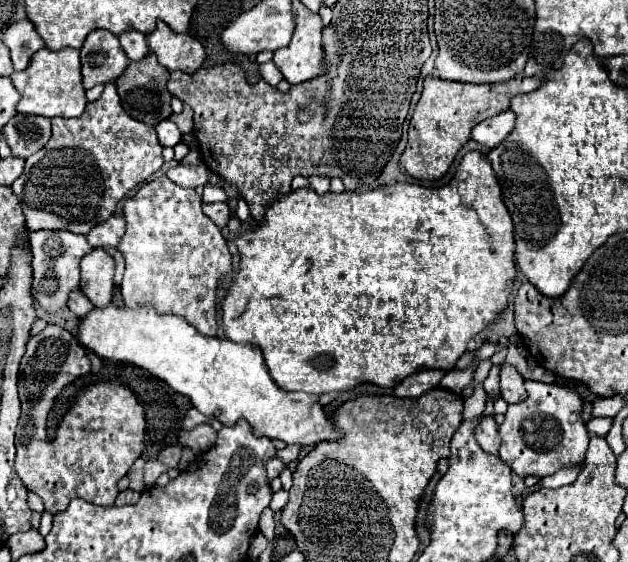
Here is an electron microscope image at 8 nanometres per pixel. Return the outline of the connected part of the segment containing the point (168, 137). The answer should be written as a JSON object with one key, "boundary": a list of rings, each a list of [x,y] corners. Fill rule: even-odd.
{"boundary":[[[162,120],[156,124],[156,134],[160,146],[176,146],[182,140],[182,134],[178,126],[172,120]]]}

